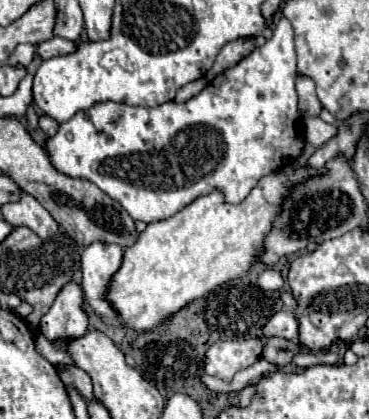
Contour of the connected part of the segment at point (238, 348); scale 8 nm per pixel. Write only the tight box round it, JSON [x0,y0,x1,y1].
[205,338,263,382]

